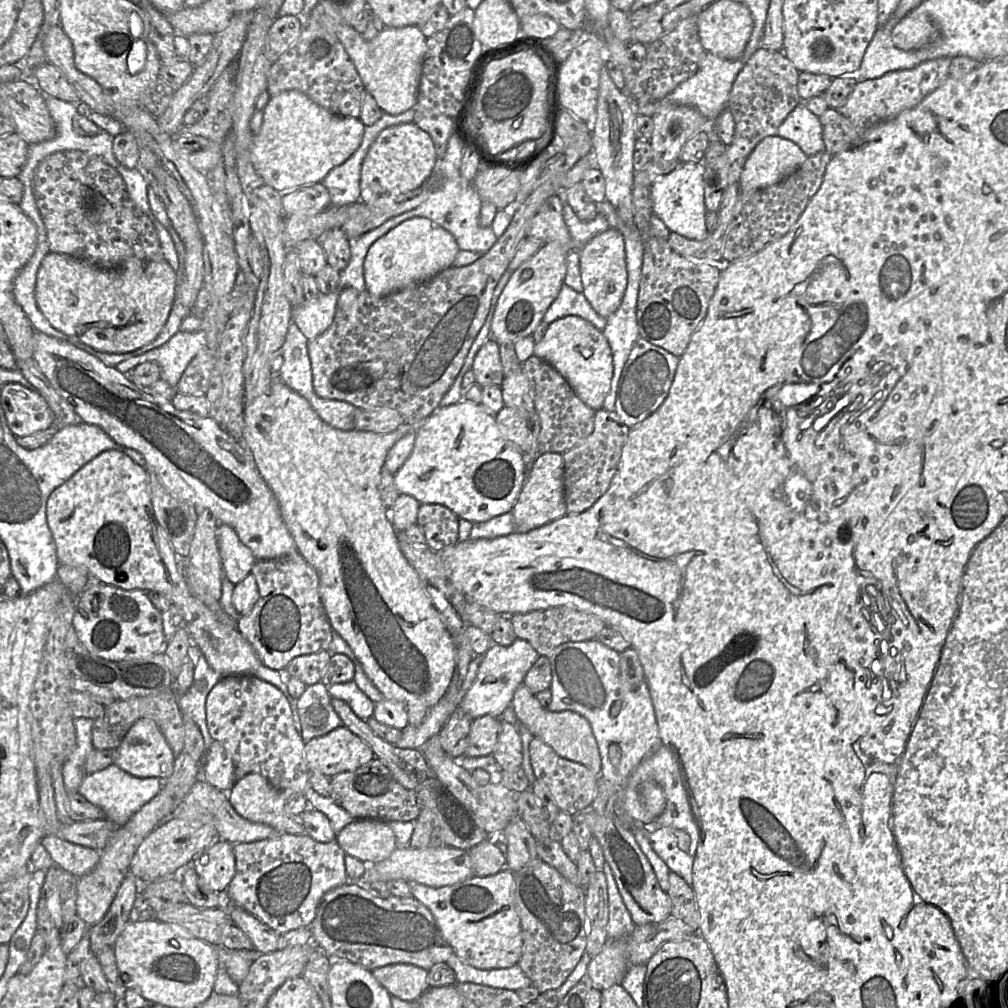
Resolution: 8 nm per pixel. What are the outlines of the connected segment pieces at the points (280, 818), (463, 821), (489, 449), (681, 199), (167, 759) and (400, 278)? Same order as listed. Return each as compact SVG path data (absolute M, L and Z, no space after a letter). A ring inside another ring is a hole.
M261 774L244 775L227 794L231 805L242 817L282 833L307 835L301 819L285 812L282 790L271 785Z
M332 698L331 705L342 723L354 734L364 740L373 750L376 758L380 759L392 772L395 779L406 789L415 793L418 805L426 808L432 815L433 837L438 844L468 851L484 840L489 834L479 826L471 808L461 799L455 790L449 789L437 777L427 764L423 754L418 749L399 748L377 736L365 720L360 719L343 700Z
M472 401L439 407L419 424L410 456L393 475L398 492L413 496L420 504L441 504L459 519L472 523L510 512L527 477L525 454L502 435L495 414L483 404Z
M705 159L699 163L683 163L670 173L659 177L650 186L653 213L670 231L698 241L706 239L709 235L705 224L704 161Z
M141 718L129 728L117 746L114 763L134 776L166 779L173 772L175 758L175 753L156 722L151 718Z
M415 217L400 223L369 248L364 260L366 290L383 297L411 285L430 280L453 266L460 248L453 235L428 218Z

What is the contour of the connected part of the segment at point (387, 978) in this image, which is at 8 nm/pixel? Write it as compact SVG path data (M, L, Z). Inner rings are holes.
M391 964L371 971L378 983L394 997L415 1002L428 988L428 971L411 964Z

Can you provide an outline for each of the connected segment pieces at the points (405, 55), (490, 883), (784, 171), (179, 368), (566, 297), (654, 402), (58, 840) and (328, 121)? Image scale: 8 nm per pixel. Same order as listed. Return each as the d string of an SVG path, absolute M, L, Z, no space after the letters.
M319 1L312 9L308 17L308 22L310 21L318 23L338 38L353 62L362 80L365 91L374 97L383 113L395 116L415 107L427 39L417 26L410 25L398 28L384 27L373 40L366 41L353 27L333 17L331 6L323 1Z
M510 869L438 888L406 882L411 896L429 909L442 937L461 960L478 969L510 968L519 962L523 941L515 907L514 872Z
M778 135L763 138L747 158L739 180L739 193L750 193L784 180L807 155L793 141Z
M203 329L195 332L180 330L162 346L124 360L115 368L128 373L141 363L156 362L161 370L160 379L176 388L189 363L206 346L207 336Z
M564 283L542 320L550 324L568 315L576 315L588 320L600 331L603 331L607 324L607 318L600 316L593 309L583 292L577 292Z
M639 337L623 367L616 392L615 412L630 429L654 413L666 399L679 357Z
M57 835L45 836L41 844L50 854L54 865L77 877L82 877L93 870L100 859L99 851L67 841Z
M289 90L271 97L263 110L261 130L251 138L251 159L256 172L279 193L307 184L321 183L335 167L359 148L365 126L359 118L335 115L304 93Z

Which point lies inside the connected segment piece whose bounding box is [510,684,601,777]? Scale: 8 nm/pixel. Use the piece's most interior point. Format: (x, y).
(569, 734)

